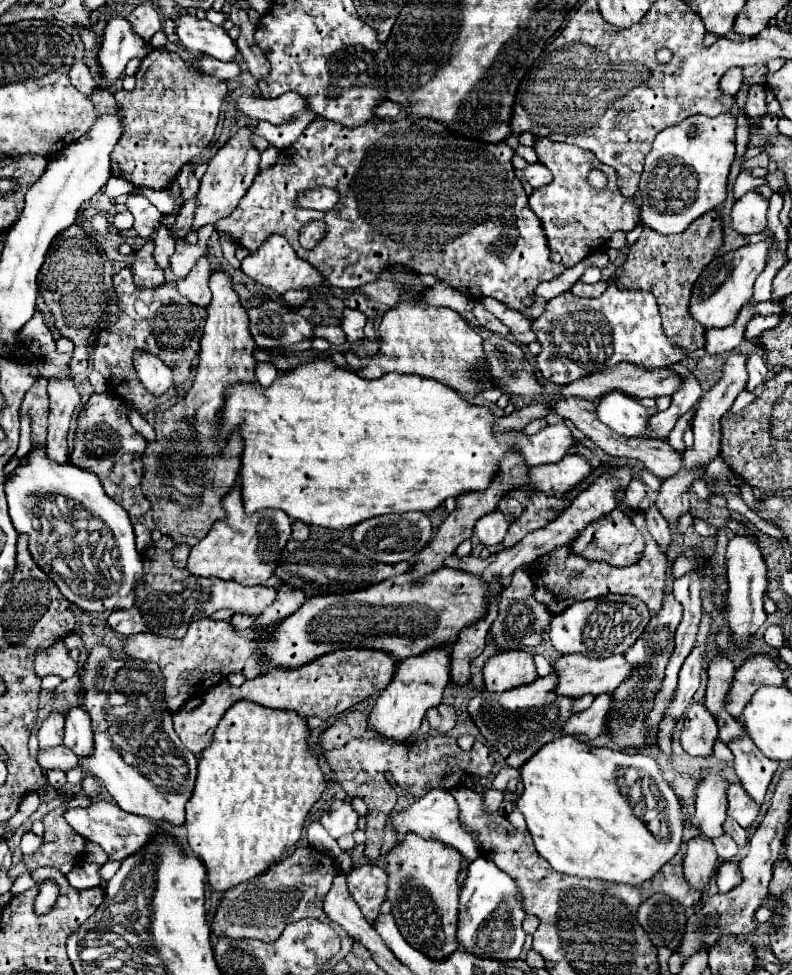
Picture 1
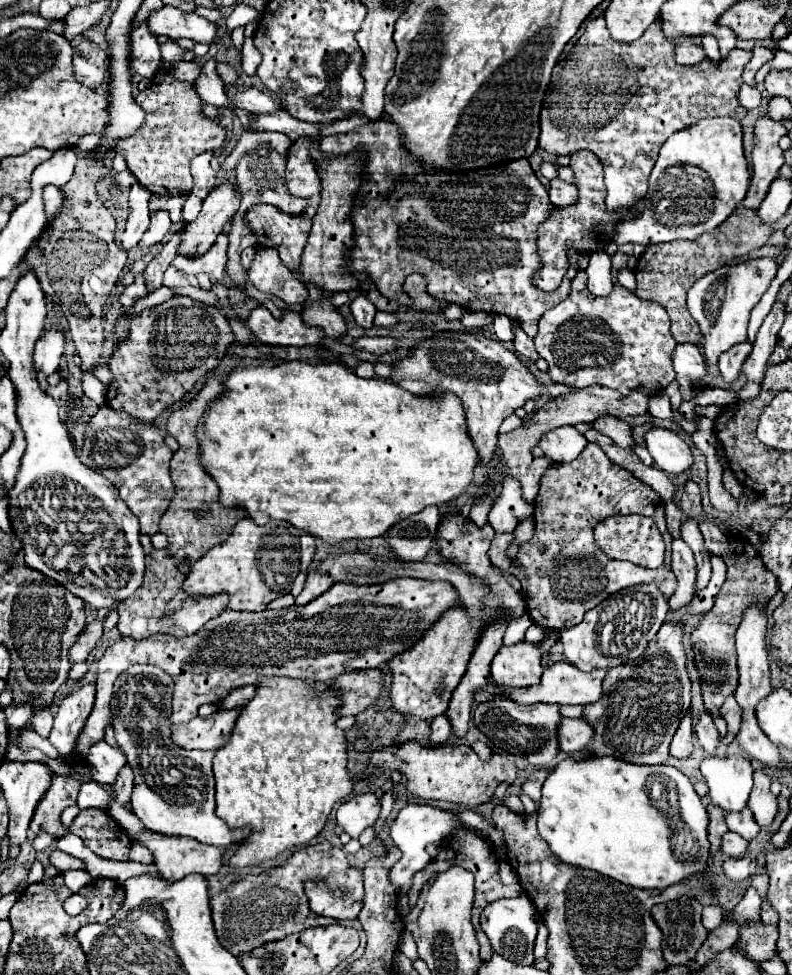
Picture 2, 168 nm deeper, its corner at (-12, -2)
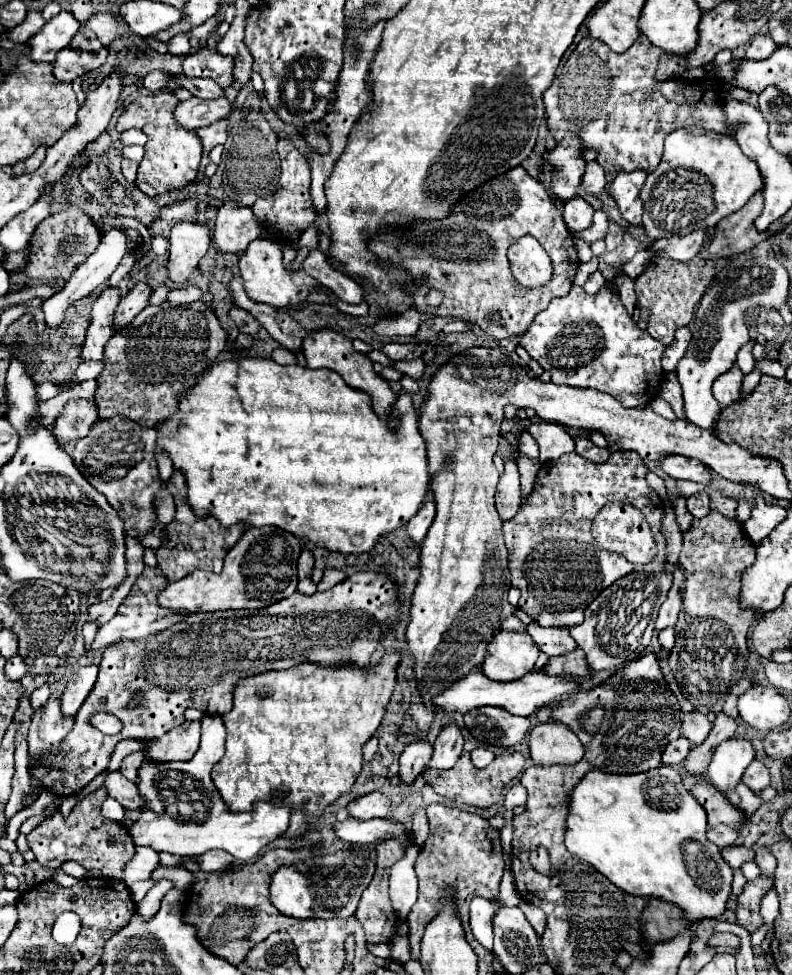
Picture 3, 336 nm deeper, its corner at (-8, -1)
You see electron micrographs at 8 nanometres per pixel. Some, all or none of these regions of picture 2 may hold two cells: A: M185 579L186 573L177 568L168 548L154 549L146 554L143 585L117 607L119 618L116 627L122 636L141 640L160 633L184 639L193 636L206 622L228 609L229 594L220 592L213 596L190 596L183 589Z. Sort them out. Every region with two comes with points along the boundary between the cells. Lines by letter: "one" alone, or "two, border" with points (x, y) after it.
A: one

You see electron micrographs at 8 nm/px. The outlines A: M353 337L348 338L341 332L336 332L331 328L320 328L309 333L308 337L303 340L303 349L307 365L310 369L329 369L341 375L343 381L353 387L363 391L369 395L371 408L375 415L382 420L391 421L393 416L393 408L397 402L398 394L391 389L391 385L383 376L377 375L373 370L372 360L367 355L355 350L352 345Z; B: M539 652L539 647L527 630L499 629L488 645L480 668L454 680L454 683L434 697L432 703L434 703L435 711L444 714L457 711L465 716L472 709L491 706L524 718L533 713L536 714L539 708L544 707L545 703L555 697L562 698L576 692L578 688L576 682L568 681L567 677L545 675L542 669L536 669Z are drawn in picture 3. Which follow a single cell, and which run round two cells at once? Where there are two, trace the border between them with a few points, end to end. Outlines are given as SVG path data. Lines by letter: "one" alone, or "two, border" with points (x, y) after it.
A: one
B: two, border (479, 668), (488, 678), (494, 680), (518, 678), (527, 672), (535, 670)

